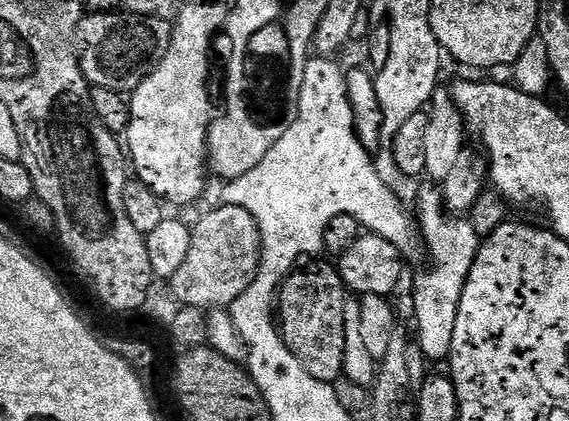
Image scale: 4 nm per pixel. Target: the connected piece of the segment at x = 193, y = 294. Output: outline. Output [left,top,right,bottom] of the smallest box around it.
[168,206,262,308]

